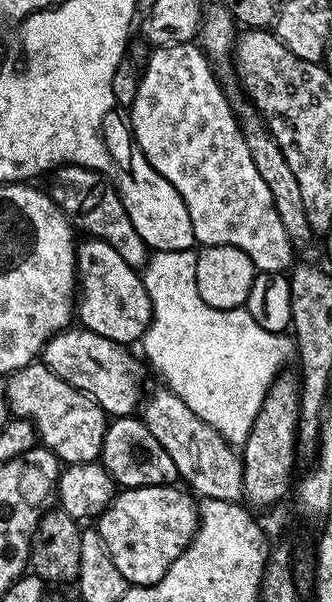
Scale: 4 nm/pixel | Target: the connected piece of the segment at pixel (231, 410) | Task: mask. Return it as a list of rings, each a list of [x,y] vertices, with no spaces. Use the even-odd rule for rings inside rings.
[[[192,250],[187,251],[153,251],[150,254],[148,263],[143,268],[143,278],[145,280],[145,288],[147,289],[147,297],[153,306],[153,322],[149,324],[149,328],[145,330],[143,336],[143,344],[145,343],[144,358],[153,362],[153,367],[159,374],[165,378],[164,386],[170,391],[174,391],[176,395],[187,405],[187,409],[191,409],[191,413],[195,413],[195,417],[199,417],[203,421],[207,421],[207,425],[211,425],[211,429],[215,429],[221,434],[228,443],[234,445],[244,445],[247,437],[251,433],[251,425],[255,421],[255,417],[259,413],[259,409],[263,405],[263,397],[267,393],[267,389],[277,376],[282,374],[285,362],[290,362],[291,356],[295,351],[295,343],[288,334],[278,333],[276,331],[268,331],[263,329],[255,322],[255,317],[251,317],[251,313],[246,311],[244,306],[237,308],[223,309],[209,308],[200,300],[199,293],[196,292],[195,271],[197,256]]]

